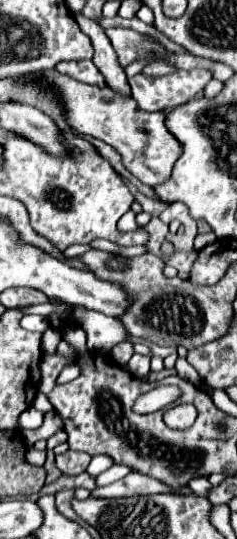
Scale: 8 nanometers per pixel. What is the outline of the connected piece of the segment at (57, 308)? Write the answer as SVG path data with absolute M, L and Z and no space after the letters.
M43 303L43 305L27 307L25 313L37 313L45 317L59 313L59 315L67 315L75 319L75 323L81 325L81 329L87 333L87 347L91 353L109 353L117 343L129 339L129 333L125 325L121 323L121 319L107 317L107 315L77 307L77 305Z

